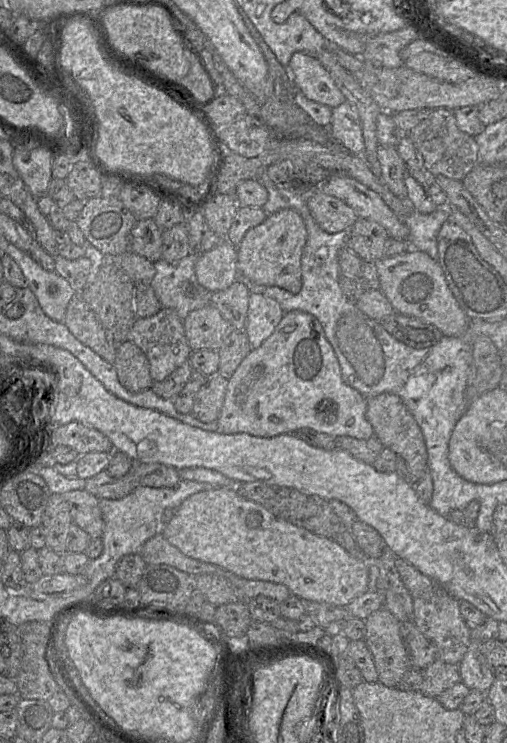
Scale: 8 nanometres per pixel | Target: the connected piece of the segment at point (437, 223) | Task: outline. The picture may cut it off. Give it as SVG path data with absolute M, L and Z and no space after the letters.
M447 203L428 214L414 210L406 217L401 217L409 229L407 240L412 247L438 261L438 233L441 226L449 219L451 212L452 207Z

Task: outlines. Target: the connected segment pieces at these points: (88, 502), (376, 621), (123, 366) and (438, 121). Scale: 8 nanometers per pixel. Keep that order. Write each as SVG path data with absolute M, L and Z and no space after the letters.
M72 490L65 494L73 523L86 531L91 538L101 538L104 530L99 498L87 490Z
M382 608L364 622L364 642L374 659L378 681L387 687L398 687L404 674L411 668L400 621Z
M132 342L117 345L113 365L120 384L130 393L152 389L154 381L150 375L150 364L142 350Z
M434 109L426 119L408 132L408 136L422 154L425 170L431 177L443 175L462 181L478 163L476 139L459 129L454 110Z

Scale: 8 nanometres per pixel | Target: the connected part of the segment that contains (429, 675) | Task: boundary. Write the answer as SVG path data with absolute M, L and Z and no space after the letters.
M436 659L423 670L423 683L420 692L425 696L437 698L459 682L461 682L461 677L458 665Z

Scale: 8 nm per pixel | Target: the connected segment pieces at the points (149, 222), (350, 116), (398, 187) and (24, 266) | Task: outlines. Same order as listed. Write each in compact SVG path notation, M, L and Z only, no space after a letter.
M154 219L140 220L131 230L130 251L152 263L162 259L162 233Z
M344 101L332 108L330 133L334 139L355 155L362 155L365 149L361 121L357 110Z
M379 144L377 157L381 167L381 180L399 198L407 199L405 172L407 165L400 157L397 147Z
M13 244L5 253L20 266L27 286L33 291L44 313L57 322L64 322L67 306L75 294L70 283L56 271L44 270L31 255Z

